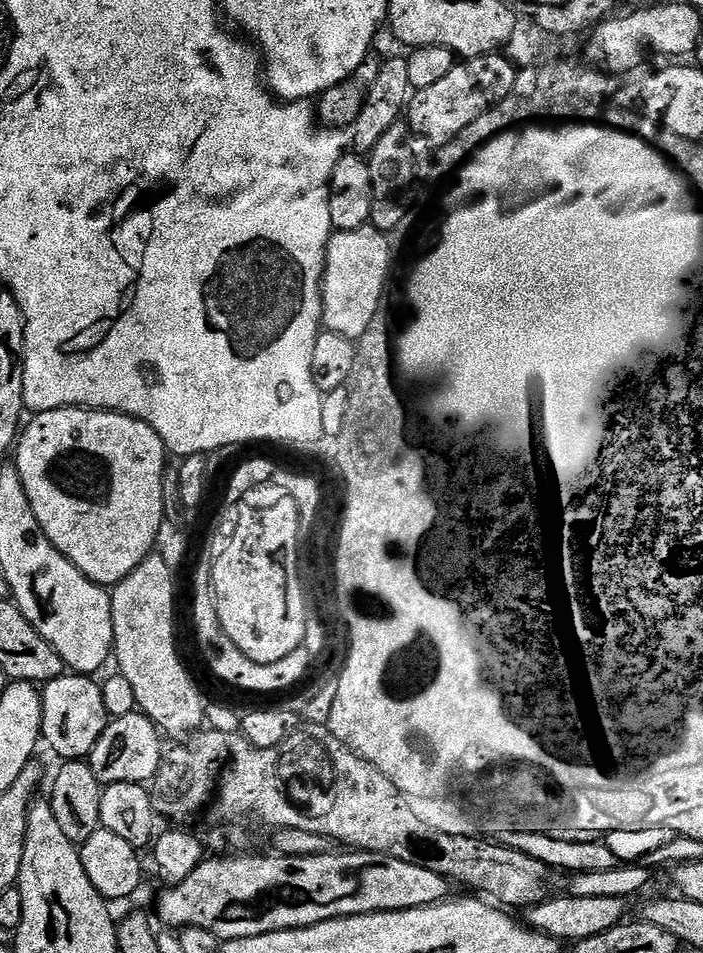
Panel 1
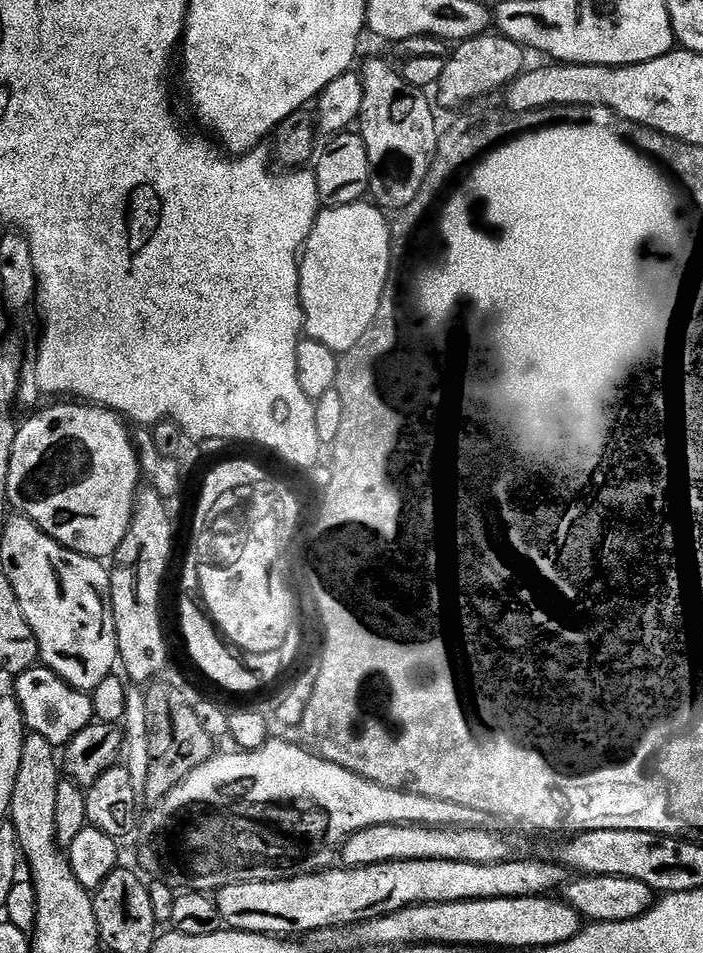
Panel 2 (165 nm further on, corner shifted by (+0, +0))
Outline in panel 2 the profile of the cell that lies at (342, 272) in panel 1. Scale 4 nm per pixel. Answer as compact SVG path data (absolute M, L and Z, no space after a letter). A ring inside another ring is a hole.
M372 202L325 207L316 217L316 224L300 258L300 301L304 311L304 332L307 339L322 342L330 350L343 354L351 350L358 338L374 322L382 302L391 264L391 227L387 215Z

